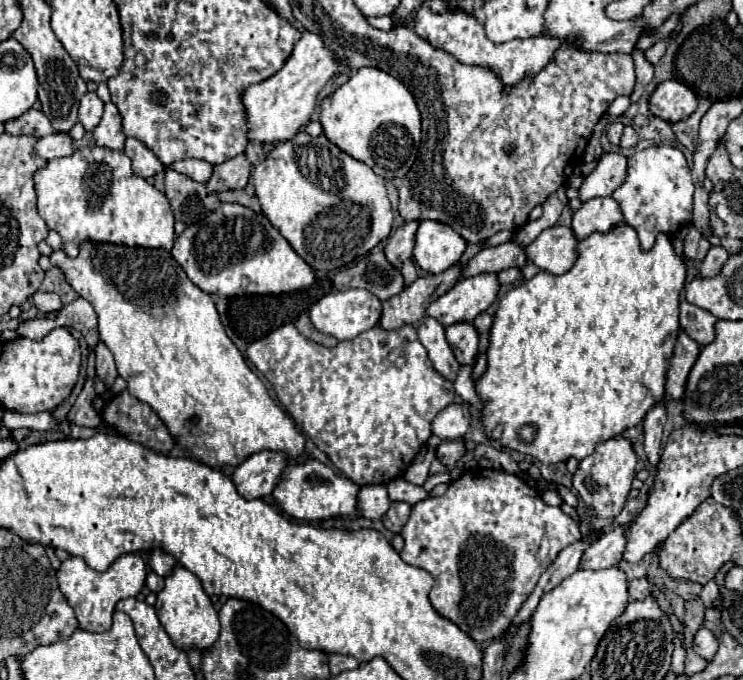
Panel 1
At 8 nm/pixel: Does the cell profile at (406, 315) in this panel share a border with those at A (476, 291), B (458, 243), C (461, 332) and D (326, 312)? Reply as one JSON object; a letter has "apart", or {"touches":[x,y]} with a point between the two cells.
{"A":{"touches":[439,296]},"B":{"touches":[441,271]},"C":"apart","D":{"touches":[380,312]}}

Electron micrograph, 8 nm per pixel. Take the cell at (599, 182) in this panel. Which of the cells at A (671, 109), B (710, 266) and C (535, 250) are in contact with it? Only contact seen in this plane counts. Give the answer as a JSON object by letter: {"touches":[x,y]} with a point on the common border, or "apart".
{"A":"apart","B":"apart","C":"apart"}

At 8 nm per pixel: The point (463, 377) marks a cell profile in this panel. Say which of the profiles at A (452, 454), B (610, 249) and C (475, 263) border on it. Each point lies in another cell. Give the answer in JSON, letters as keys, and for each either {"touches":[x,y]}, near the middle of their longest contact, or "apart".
{"A":"apart","B":{"touches":[479,397]},"C":"apart"}

